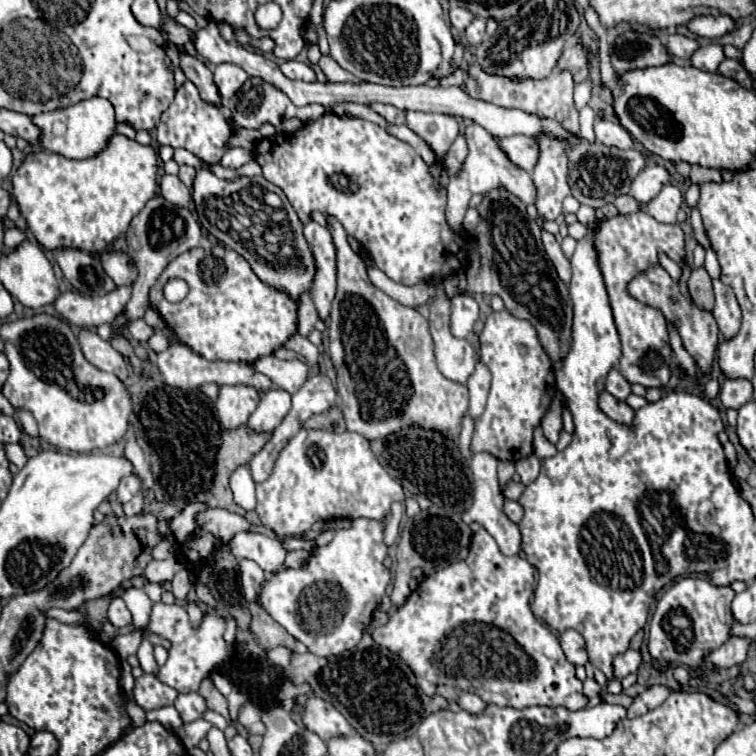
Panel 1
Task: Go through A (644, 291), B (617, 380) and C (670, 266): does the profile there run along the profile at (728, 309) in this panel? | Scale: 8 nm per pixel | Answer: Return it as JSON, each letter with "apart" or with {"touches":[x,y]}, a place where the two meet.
{"A":{"touches":[716,324]},"B":"apart","C":"apart"}

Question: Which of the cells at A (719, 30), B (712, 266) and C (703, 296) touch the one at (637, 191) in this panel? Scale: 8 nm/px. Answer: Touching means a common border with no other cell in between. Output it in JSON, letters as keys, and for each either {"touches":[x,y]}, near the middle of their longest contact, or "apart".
{"A":"apart","B":"apart","C":"apart"}

